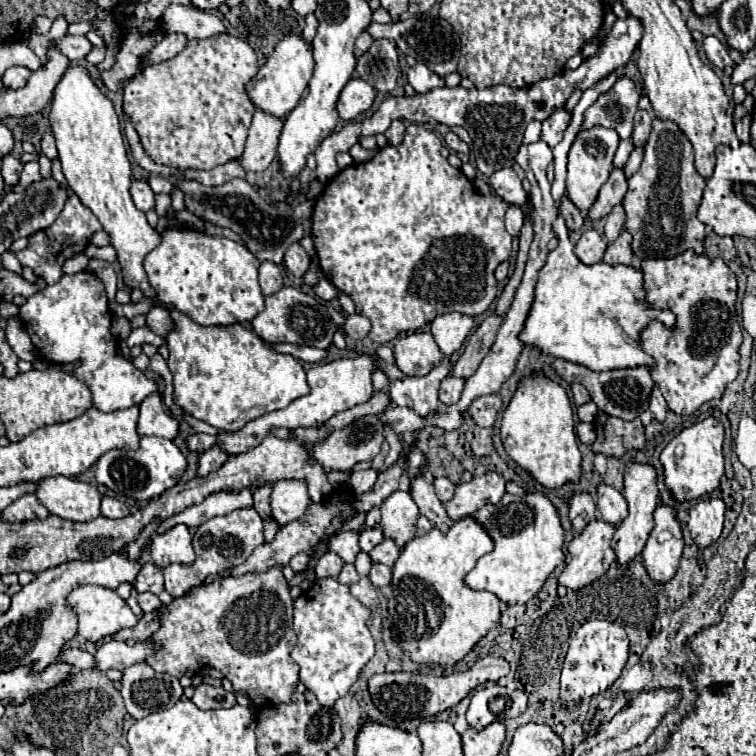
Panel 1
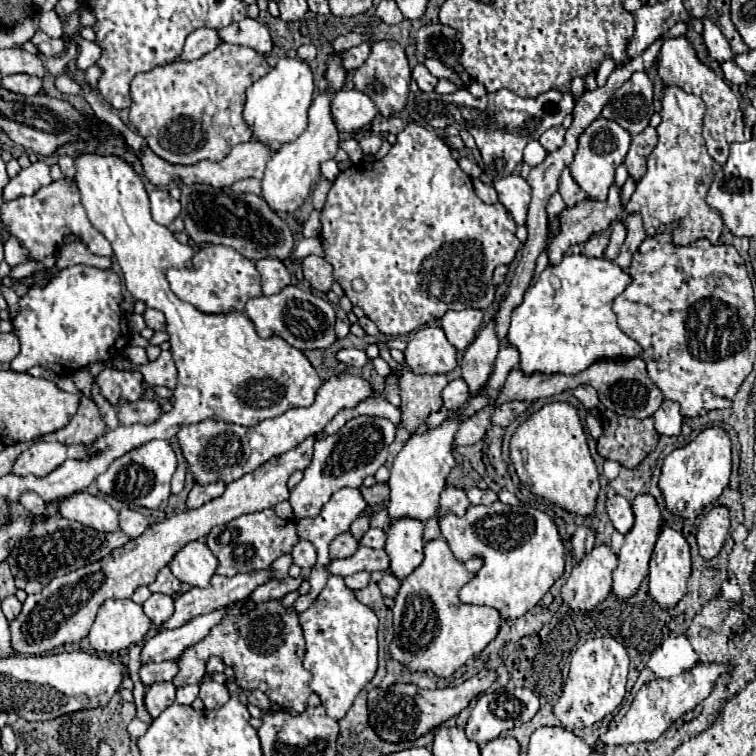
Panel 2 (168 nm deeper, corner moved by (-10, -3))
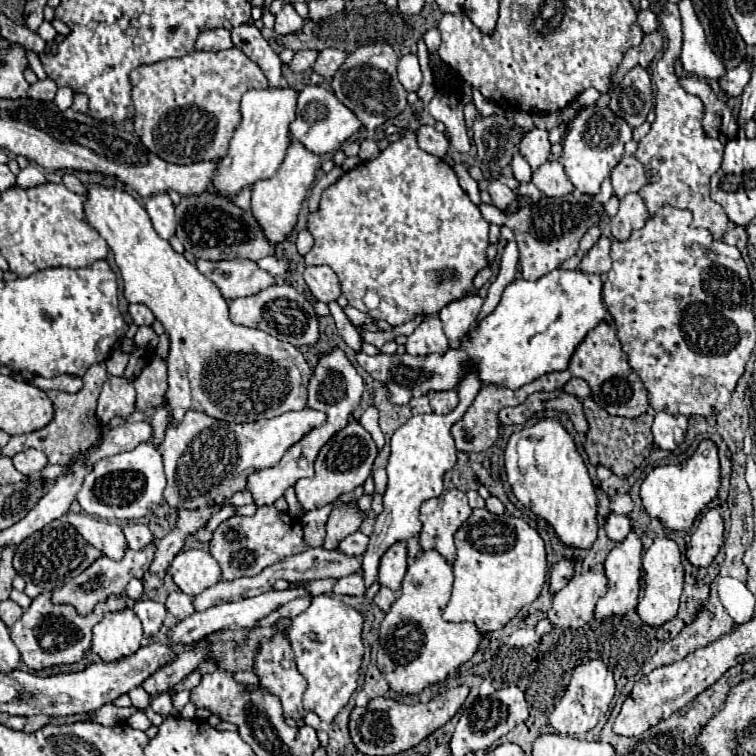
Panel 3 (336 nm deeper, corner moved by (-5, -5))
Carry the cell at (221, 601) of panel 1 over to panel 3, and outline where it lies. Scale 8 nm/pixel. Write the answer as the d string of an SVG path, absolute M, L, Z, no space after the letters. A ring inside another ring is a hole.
M275 634L271 640L261 644L259 654L255 656L255 674L261 678L259 684L263 688L271 690L271 694L281 698L285 718L291 718L291 720L303 720L305 718L305 710L301 706L301 700L303 700L303 692L307 688L307 680L299 674L299 670L295 666L295 654L293 654L291 644L289 644L285 634Z

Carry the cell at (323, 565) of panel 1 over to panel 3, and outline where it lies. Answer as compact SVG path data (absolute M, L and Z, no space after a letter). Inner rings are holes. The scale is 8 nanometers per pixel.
M335 504L333 512L329 514L327 522L327 536L325 536L325 550L331 550L339 538L345 538L347 534L353 534L359 530L361 522L367 518L365 512L359 510L357 504Z

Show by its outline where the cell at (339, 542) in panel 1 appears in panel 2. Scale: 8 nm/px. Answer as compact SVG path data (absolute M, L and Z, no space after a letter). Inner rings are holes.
M370 508L366 510L364 516L360 516L358 520L354 520L354 524L350 526L350 532L352 532L352 536L356 540L362 540L362 536L368 532L368 528L370 528Z

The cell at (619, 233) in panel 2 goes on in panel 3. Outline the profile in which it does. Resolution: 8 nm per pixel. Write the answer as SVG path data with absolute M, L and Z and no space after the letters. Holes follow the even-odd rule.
M601 236L597 240L597 244L581 258L577 270L581 272L587 272L587 274L607 274L607 270L611 270L611 256L609 256L609 246L611 246L611 240Z

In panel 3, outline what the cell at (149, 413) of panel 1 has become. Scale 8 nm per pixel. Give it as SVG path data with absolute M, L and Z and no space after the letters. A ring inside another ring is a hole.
M109 376L97 402L97 418L107 424L113 416L129 416L135 410L135 390L127 378Z

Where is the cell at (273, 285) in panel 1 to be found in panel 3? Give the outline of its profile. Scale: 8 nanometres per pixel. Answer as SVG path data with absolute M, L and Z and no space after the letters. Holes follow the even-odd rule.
M241 258L229 262L197 260L197 268L221 290L225 300L251 296L275 284L275 278L265 270L257 268L253 260L241 260Z

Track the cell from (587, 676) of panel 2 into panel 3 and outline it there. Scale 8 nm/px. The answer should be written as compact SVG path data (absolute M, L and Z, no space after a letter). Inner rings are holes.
M587 660L581 666L573 670L571 682L567 686L567 692L563 700L555 706L555 710L549 716L549 724L559 732L567 736L583 736L585 732L595 728L599 722L599 716L603 716L609 708L609 702L615 694L615 680L611 670L605 666L603 660Z

